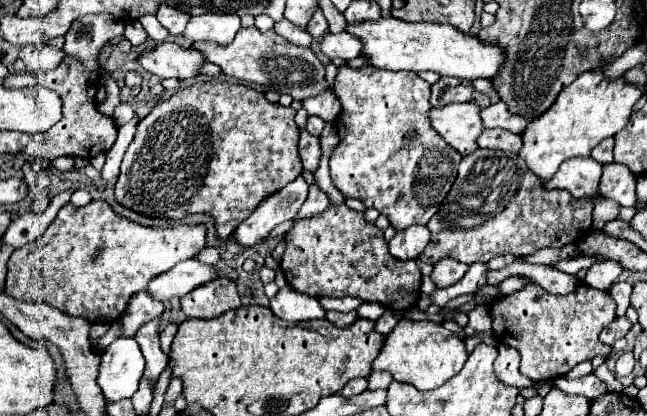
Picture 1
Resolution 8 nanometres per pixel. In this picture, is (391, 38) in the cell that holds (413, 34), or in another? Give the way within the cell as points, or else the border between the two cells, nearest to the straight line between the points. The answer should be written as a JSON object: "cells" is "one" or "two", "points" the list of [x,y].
{"cells":"one","points":[[402,36]]}

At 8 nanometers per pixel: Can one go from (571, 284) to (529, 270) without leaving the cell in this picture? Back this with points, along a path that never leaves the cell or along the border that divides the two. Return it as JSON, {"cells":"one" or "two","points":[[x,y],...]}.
{"cells":"one","points":[[550,275]]}

